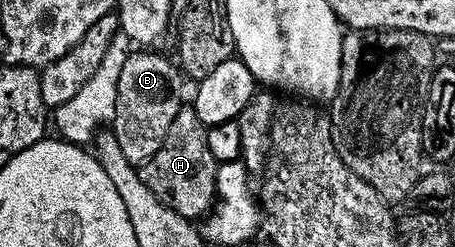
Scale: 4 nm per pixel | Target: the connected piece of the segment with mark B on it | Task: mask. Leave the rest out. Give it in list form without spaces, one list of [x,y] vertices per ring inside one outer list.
[[[154,49],[131,50],[128,61],[120,73],[120,85],[116,85],[116,109],[112,130],[116,145],[128,157],[128,161],[141,165],[164,145],[168,125],[172,125],[176,113],[184,106],[182,99],[184,76],[173,58],[165,59],[157,55]]]

